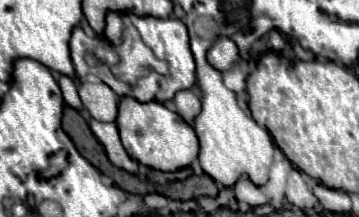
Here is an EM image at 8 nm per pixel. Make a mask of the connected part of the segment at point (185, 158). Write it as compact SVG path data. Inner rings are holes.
M123 96L119 102L117 128L119 128L119 136L127 154L153 170L175 172L175 170L191 166L197 160L199 142L197 142L193 126L183 122L177 112L169 110L161 102L153 100L153 102L143 104L135 98Z

